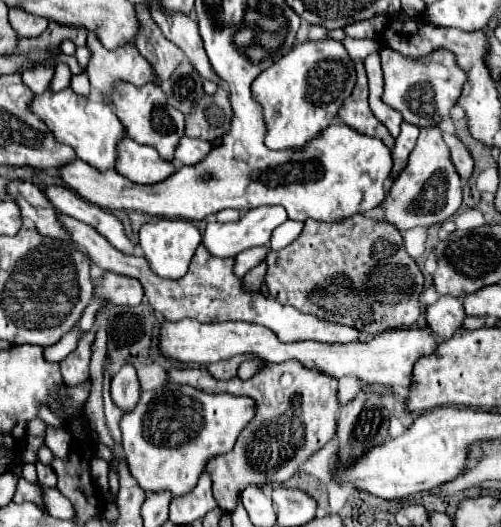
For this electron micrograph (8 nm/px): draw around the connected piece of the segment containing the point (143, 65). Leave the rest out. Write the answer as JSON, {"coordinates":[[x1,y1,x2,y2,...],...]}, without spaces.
{"coordinates":[[88,33,88,47,92,51,92,59,88,63,90,85,104,95,110,95,118,81,126,81,138,87,146,83,160,85,162,81,158,73,150,69,150,63,138,53,134,43,106,51,106,47,100,45,98,37,94,33]]}

